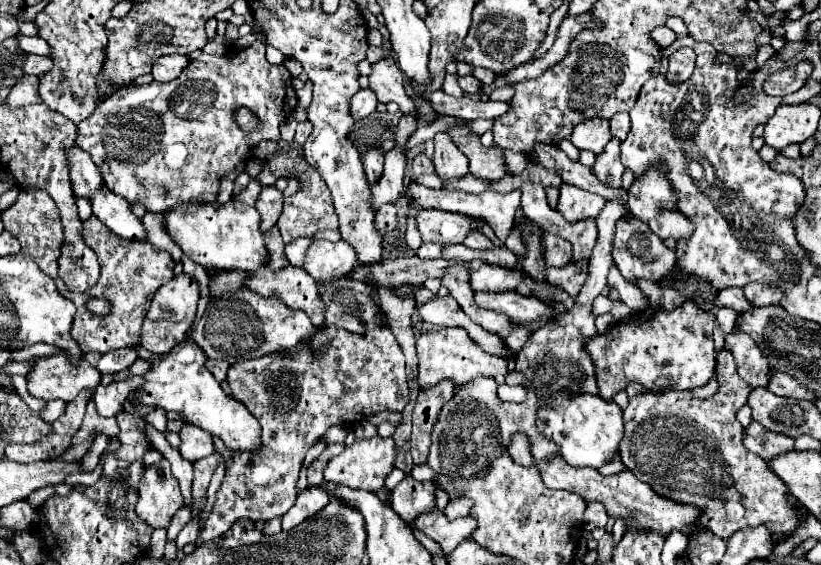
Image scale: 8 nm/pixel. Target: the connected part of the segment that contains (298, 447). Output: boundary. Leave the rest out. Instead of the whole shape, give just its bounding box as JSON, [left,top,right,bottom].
[195,326,409,546]

